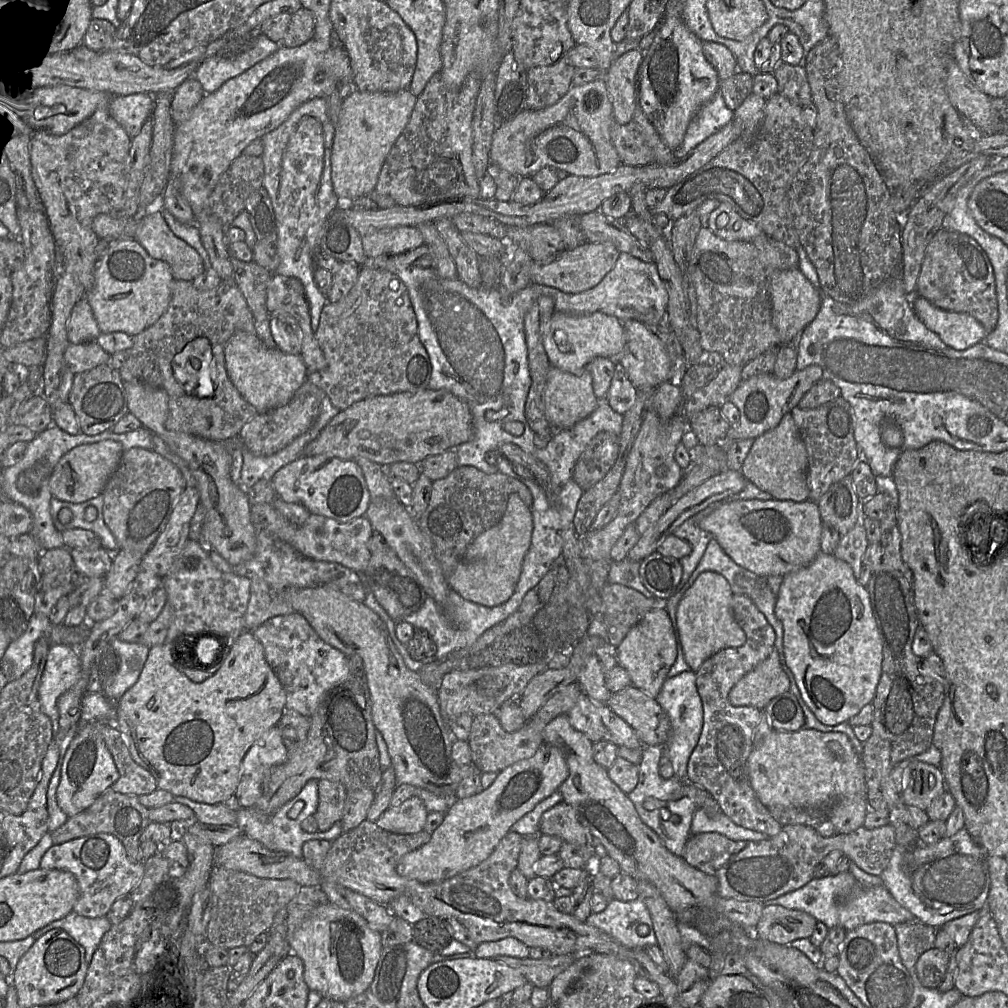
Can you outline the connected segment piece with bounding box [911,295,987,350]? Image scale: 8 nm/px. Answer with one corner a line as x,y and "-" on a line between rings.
921,296
913,297
913,308
925,324
948,346
964,350
984,342
987,333
982,324
966,313
943,310

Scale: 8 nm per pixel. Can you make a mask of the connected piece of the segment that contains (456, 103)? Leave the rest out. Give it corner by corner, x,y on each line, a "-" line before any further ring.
440,72
435,73
417,97
408,124
389,151
374,188
379,194
392,197
397,206
427,209
469,197
478,199
480,181
473,163
473,114
482,79
469,75
457,93
448,92

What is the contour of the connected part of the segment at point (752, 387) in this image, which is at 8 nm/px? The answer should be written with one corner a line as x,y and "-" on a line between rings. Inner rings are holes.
810,365
803,370
795,371
787,379
779,379
773,373
764,373
742,381
729,399
738,407
740,418
731,425
726,437
718,444
726,452
733,442
747,438
758,438
774,429
782,418
798,406
803,396
822,379
823,370
818,365

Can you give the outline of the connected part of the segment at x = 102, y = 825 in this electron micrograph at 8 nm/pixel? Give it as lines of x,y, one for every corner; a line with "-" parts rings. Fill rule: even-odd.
109,788
98,796
90,807
69,817
65,824
51,833
51,837
53,844
59,845
83,836
111,834
121,841
130,860
142,862
140,837
150,822
149,808
139,802
138,796
122,794

